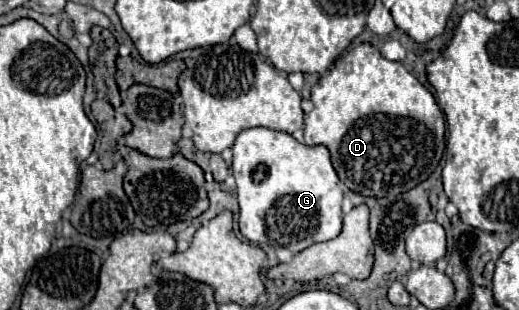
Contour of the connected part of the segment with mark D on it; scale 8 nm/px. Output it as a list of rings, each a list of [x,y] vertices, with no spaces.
[[[361,43],[343,53],[311,89],[311,101],[313,111],[305,117],[305,143],[325,145],[331,151],[331,163],[339,179],[359,195],[395,199],[423,183],[441,161],[445,149],[445,117],[433,95],[405,69],[403,63],[381,57],[379,49],[369,43]]]

